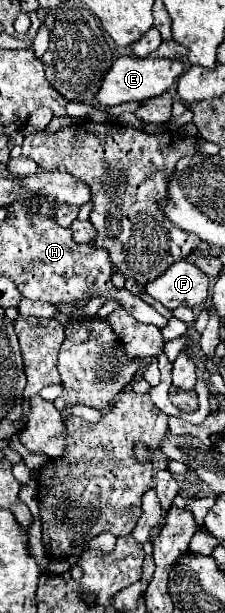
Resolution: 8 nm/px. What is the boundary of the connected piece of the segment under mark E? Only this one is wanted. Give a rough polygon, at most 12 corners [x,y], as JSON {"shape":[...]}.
{"shape":[[175,59],[113,63],[95,101],[125,101],[163,95],[181,73]]}

